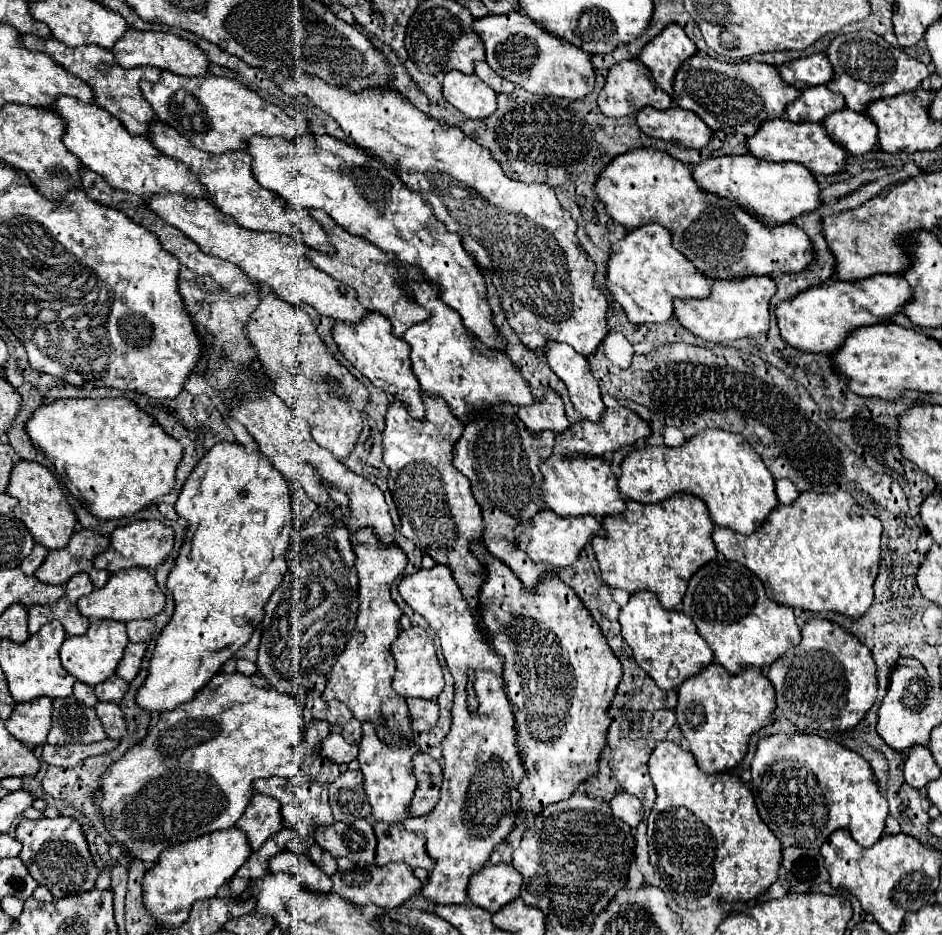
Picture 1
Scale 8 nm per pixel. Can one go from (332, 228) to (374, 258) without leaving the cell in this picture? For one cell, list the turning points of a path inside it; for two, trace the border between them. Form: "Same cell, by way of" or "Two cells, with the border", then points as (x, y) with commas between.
Same cell, by way of (353, 240)

